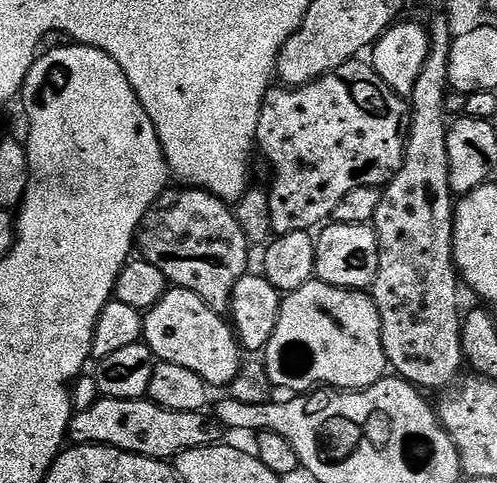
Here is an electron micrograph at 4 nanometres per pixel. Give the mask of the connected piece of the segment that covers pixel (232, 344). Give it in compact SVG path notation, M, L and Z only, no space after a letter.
M169 288L153 310L144 314L143 342L156 353L160 362L190 368L209 387L226 388L238 376L242 365L242 347L235 329L194 292Z

